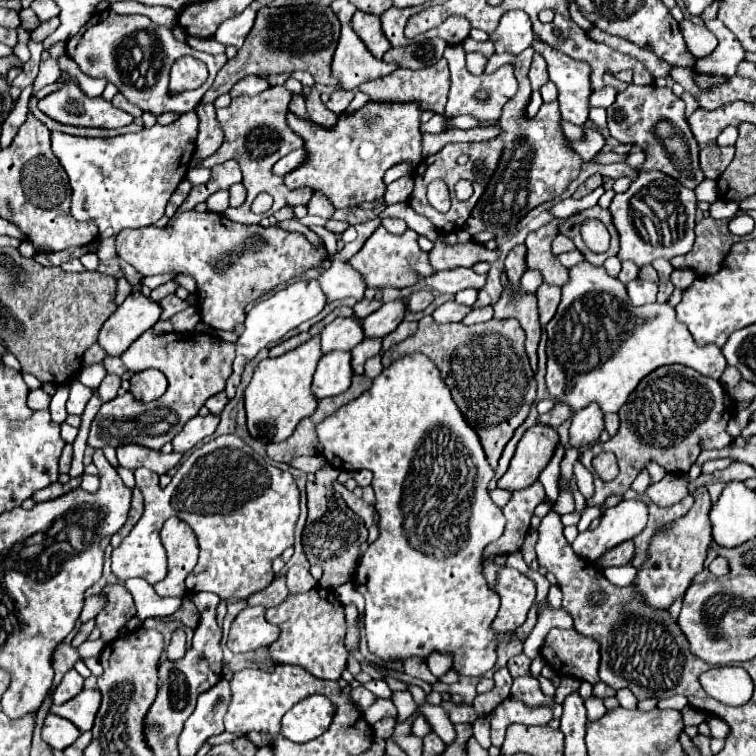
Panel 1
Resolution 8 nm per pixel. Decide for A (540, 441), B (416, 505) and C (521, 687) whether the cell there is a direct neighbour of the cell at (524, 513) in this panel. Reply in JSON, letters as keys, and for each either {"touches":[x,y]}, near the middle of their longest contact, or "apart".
{"A":{"touches":[526,487]},"B":{"touches":[499,536]},"C":"apart"}

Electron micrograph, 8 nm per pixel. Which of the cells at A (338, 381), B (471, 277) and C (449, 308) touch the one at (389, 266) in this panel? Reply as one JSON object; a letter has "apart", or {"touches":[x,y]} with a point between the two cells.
{"A":"apart","B":{"touches":[428,276]},"C":"apart"}

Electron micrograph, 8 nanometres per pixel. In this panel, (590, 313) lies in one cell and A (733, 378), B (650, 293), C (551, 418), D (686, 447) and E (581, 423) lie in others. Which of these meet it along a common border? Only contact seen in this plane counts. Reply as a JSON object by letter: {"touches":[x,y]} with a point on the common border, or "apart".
{"A":{"touches":[723,372]},"B":{"touches":[632,302]},"C":{"touches":[565,403]},"D":{"touches":[666,365]},"E":{"touches":[589,404]}}

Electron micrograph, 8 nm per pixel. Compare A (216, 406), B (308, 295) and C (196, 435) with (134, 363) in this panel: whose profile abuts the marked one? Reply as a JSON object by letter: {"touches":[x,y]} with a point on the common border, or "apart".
{"A":{"touches":[212,395]},"B":{"touches":[232,367]},"C":{"touches":[183,426]}}

